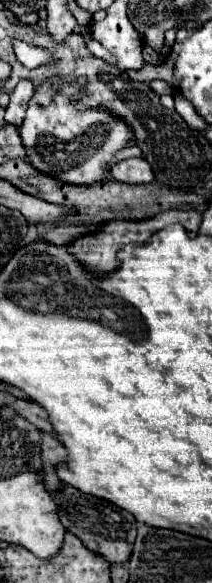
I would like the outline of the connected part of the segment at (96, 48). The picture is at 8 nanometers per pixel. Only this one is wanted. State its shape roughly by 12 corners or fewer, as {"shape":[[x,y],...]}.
{"shape":[[82,34],[87,48],[94,56],[115,65],[115,58],[98,41]]}

